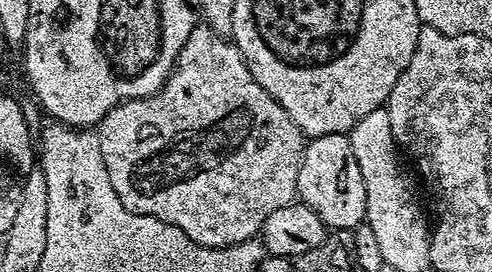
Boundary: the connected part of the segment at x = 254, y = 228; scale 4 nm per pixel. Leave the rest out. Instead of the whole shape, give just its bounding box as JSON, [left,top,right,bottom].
[97,23,305,249]

